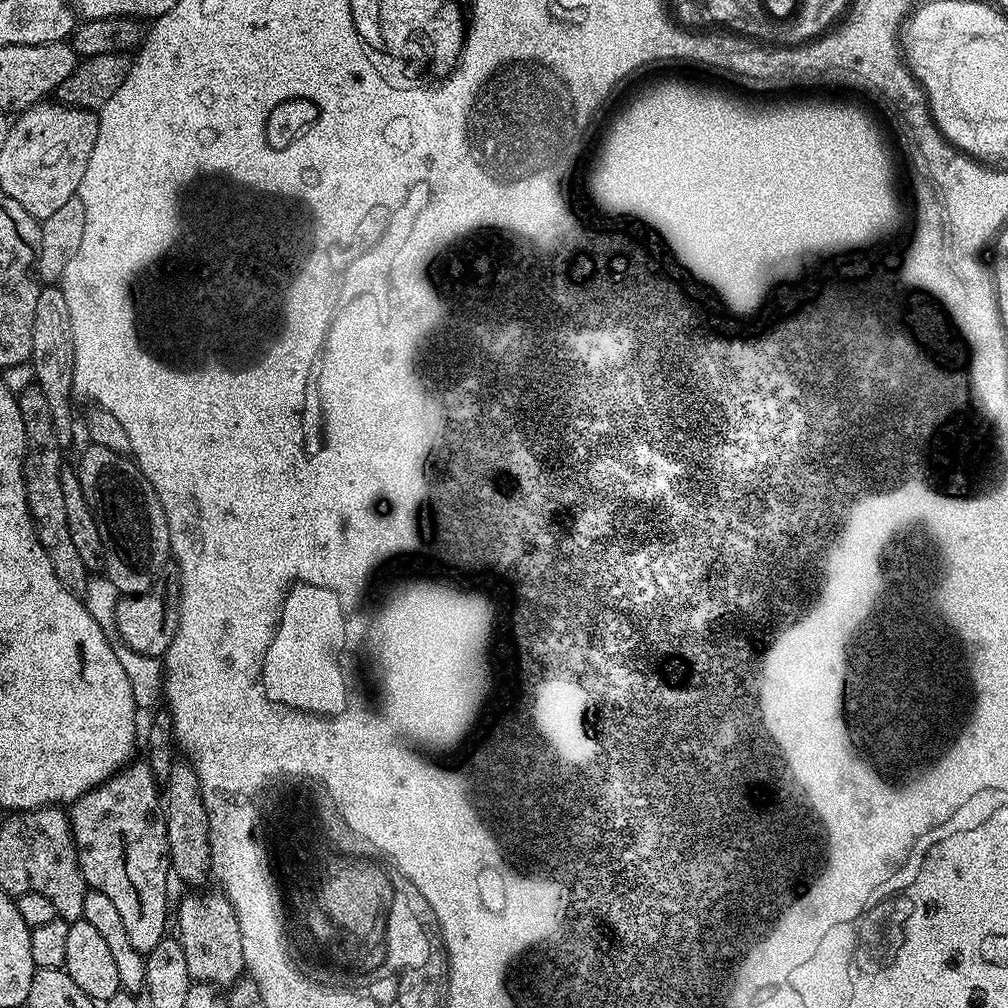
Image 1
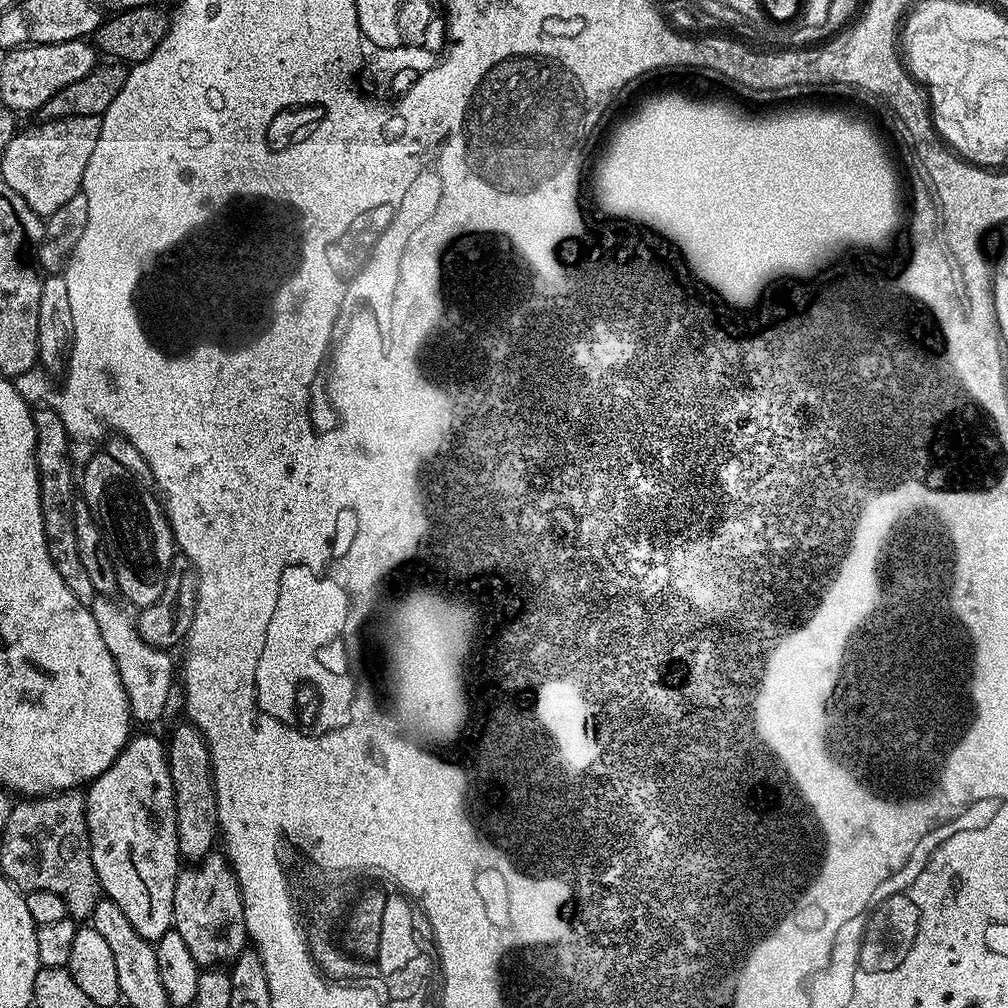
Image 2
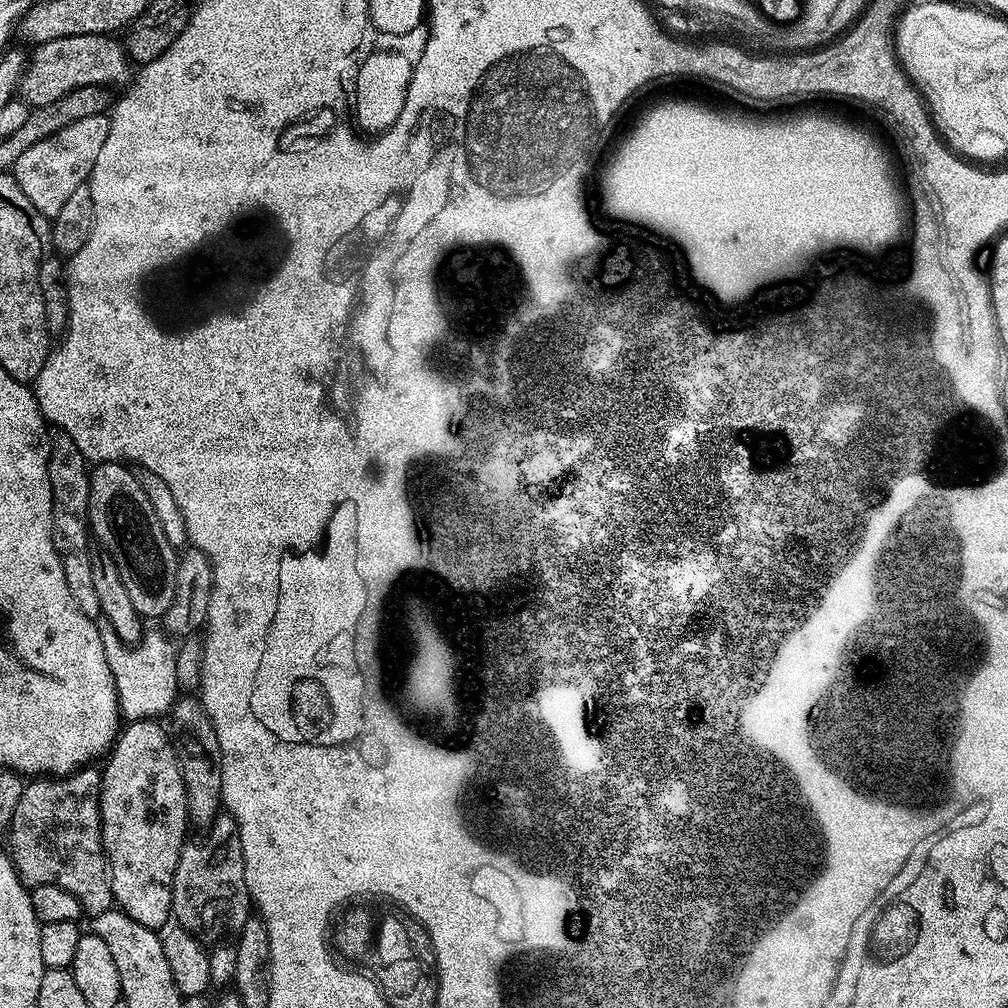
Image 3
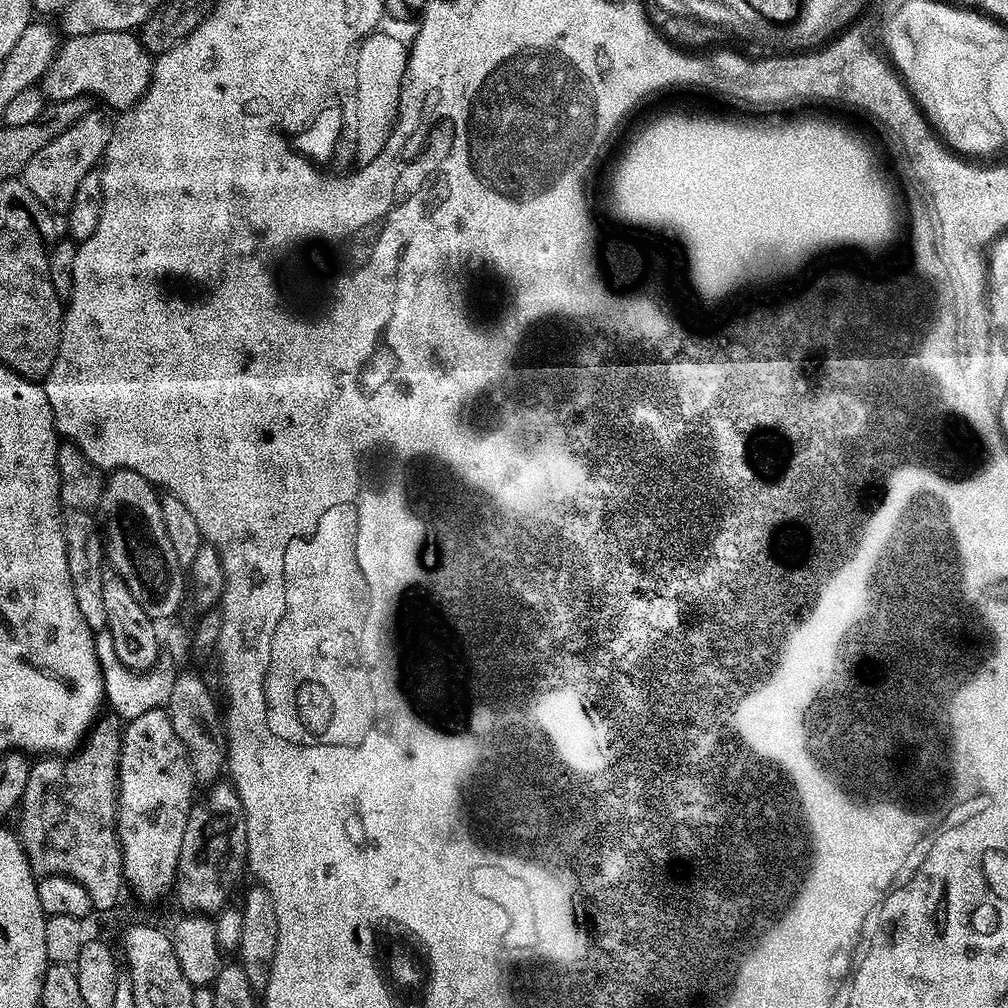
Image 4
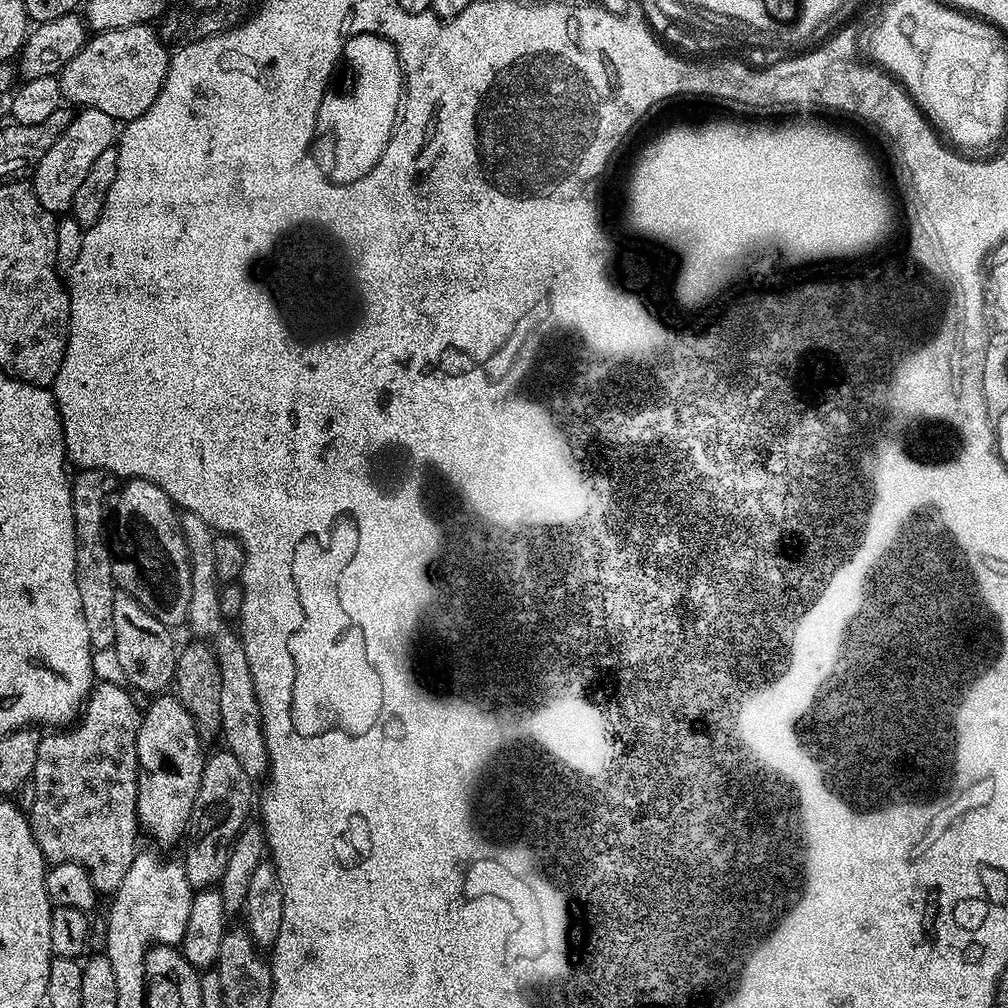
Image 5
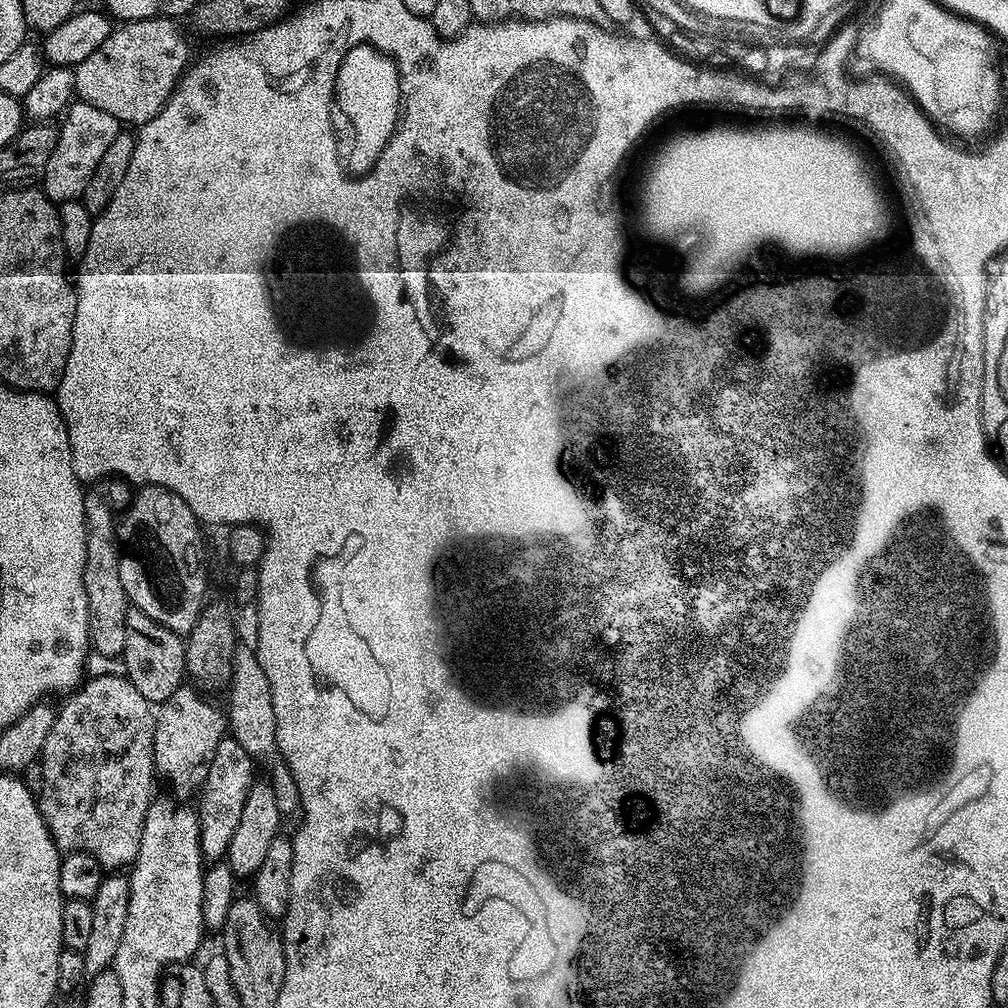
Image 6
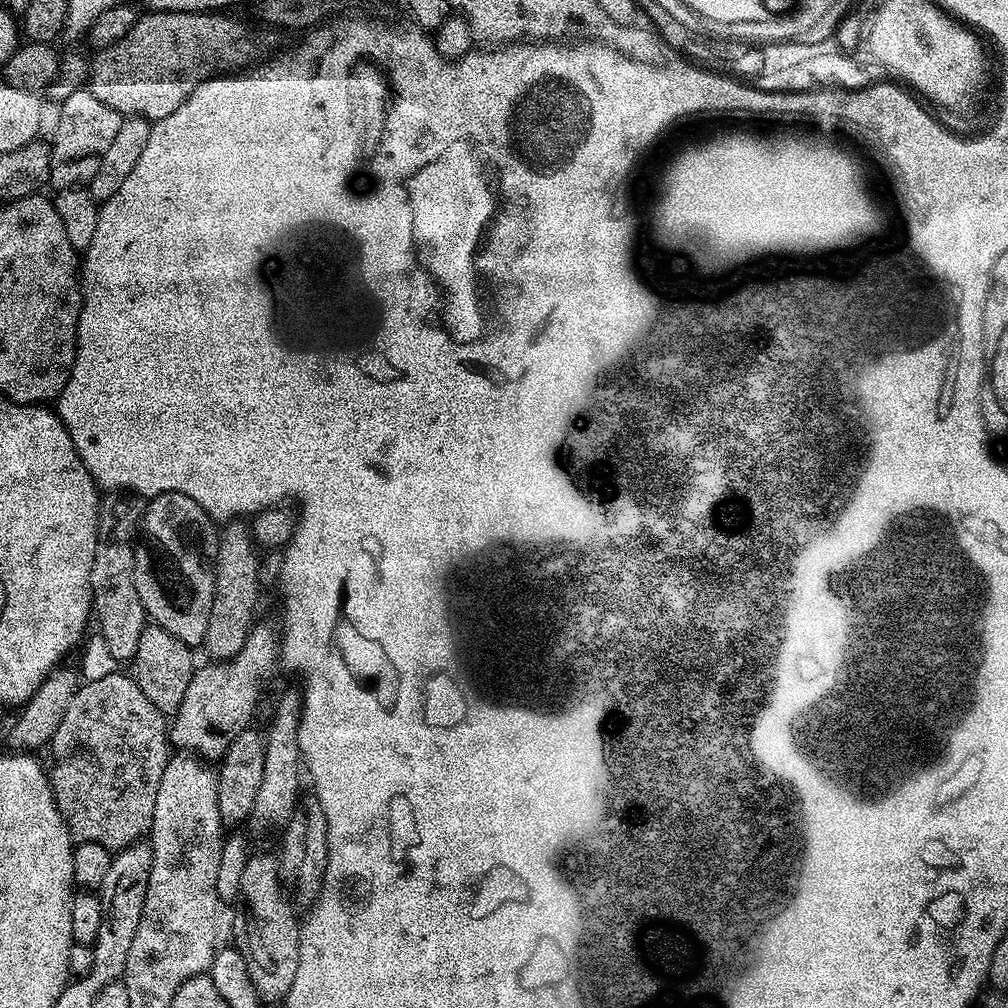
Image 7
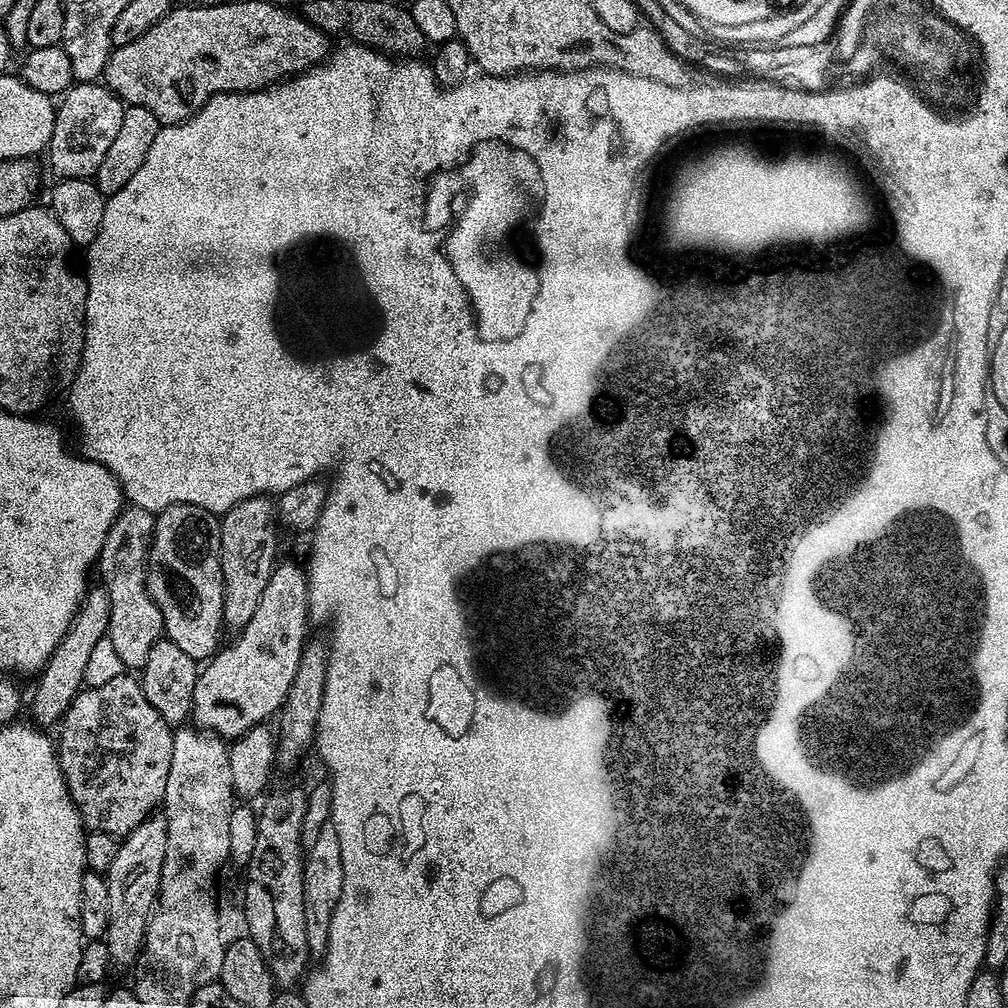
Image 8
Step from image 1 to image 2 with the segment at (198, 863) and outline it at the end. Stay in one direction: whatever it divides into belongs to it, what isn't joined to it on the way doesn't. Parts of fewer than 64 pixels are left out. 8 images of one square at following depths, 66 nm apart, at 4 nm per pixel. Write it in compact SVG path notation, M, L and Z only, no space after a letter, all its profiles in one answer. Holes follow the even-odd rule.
M180 722L175 725L172 732L172 741L166 744L168 765L170 766L170 778L174 782L174 798L176 799L176 817L178 818L178 842L180 854L185 861L195 862L213 851L218 840L218 806L216 805L216 787L212 777L212 755L208 752L208 743L204 736L190 722Z

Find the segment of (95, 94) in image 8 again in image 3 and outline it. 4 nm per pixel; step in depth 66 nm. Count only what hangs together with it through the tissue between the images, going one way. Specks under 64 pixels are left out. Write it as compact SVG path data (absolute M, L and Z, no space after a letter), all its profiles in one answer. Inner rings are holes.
M102 115L94 118L81 118L79 122L70 122L70 126L58 130L53 136L34 142L19 155L16 164L12 165L10 175L18 182L18 186L22 186L22 194L26 194L26 198L30 198L30 202L34 202L34 206L44 216L56 217L58 210L62 210L62 206L66 206L66 201L74 195L74 190L78 190L78 186L87 184L88 176L94 170L94 162L98 162L102 142L106 142L108 121L109 117Z

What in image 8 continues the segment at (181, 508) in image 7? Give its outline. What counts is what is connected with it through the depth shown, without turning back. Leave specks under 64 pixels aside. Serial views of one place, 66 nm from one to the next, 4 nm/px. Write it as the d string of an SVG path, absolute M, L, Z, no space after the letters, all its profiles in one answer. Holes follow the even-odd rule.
M172 504L166 510L162 510L156 516L156 525L152 531L152 543L148 546L148 562L144 573L144 581L148 587L148 593L152 599L152 608L158 613L158 620L164 623L163 635L175 646L178 646L183 653L197 662L207 662L220 651L222 641L220 632L224 628L224 579L222 578L222 562L220 561L220 522L213 513L205 508L199 508L193 504Z

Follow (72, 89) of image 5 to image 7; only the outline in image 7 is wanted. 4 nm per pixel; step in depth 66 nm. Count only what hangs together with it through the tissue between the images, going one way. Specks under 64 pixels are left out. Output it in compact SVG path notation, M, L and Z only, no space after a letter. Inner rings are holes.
M154 12L141 15L134 26L118 42L99 49L90 60L90 71L86 81L89 92L106 102L110 110L120 113L121 117L141 116L143 120L155 122L174 114L190 94L202 82L211 80L217 74L236 74L251 69L273 55L277 33L255 23L247 24L236 14L219 12Z

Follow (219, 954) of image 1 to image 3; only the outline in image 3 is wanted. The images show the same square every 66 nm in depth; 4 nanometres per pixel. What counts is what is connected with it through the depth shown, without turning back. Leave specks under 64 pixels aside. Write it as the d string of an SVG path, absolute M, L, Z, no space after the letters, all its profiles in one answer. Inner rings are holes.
M217 814L201 832L201 836L185 839L180 851L172 883L172 916L180 919L179 927L201 937L220 936L223 932L239 934L254 905L246 886L238 828L232 816Z

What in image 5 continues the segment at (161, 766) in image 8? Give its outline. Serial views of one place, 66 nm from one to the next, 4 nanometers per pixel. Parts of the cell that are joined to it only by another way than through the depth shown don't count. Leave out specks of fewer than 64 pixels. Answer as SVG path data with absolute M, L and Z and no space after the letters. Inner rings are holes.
M97 683L89 692L82 711L75 721L59 730L41 735L38 762L30 781L32 788L32 833L49 865L62 862L81 864L92 873L97 893L113 894L122 885L138 853L136 846L136 782L138 779L138 754L136 735L140 729L141 709L132 701L133 693L123 683Z

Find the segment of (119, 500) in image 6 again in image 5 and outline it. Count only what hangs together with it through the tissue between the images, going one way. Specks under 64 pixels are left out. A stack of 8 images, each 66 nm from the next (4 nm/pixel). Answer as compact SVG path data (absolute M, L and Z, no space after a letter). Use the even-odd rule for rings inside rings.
M81 468L71 477L74 526L76 539L80 543L76 554L76 581L78 594L82 598L82 618L86 618L86 630L96 650L111 649L115 642L113 605L118 585L112 578L113 553L108 553L104 545L104 503L107 500L109 503L114 492L108 480L109 473L100 468Z

